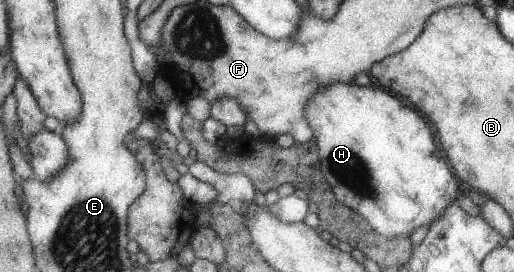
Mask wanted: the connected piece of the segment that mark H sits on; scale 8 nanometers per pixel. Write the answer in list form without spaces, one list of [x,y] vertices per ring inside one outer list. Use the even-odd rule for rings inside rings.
[[[354,81],[322,86],[306,102],[305,118],[319,149],[322,173],[335,196],[347,208],[363,215],[385,238],[399,238],[421,225],[430,227],[460,197],[460,179],[446,161],[444,151],[436,145],[424,117],[382,86],[358,86]]]

